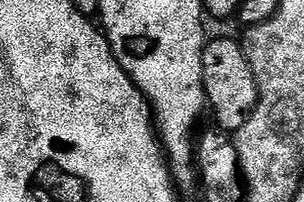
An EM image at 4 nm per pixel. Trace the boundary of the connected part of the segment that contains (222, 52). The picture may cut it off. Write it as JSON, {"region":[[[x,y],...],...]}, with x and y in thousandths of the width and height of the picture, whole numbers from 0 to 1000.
{"region":[[[688,193],[671,223],[664,267],[664,386],[671,391],[671,490],[691,540],[691,574],[711,589],[707,629],[740,663],[770,663],[836,564],[836,545],[855,500],[849,465],[849,406],[836,386],[836,347],[822,347],[822,307],[803,262],[799,213],[776,198],[697,198]]]}

